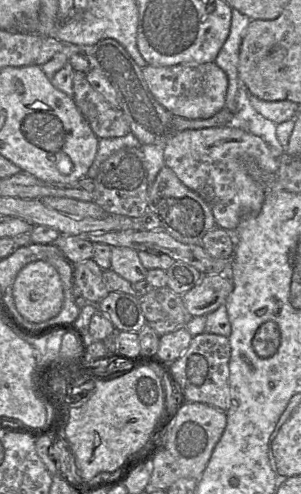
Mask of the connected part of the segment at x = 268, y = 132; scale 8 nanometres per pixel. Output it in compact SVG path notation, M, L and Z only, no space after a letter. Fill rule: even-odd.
M240 82L237 94L237 113L234 113L227 126L242 129L262 138L268 144L274 157L279 159L285 153L285 148L277 138L277 124L262 116L252 107L245 88Z

